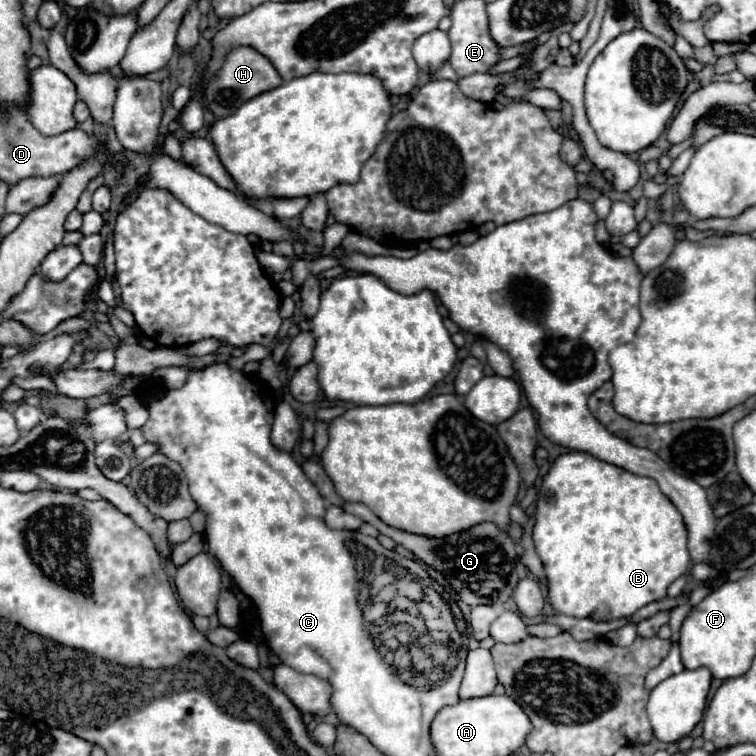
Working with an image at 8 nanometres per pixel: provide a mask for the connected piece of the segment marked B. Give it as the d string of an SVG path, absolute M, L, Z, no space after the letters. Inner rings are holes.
M571 451L571 453L563 453L555 459L555 463L551 465L549 473L543 477L543 485L539 489L539 499L537 499L537 513L535 513L535 527L533 527L533 543L535 543L535 551L543 561L543 569L545 575L549 579L549 599L555 611L563 613L563 615L571 615L571 617L589 617L593 621L615 621L621 617L631 617L637 609L645 607L647 603L653 603L657 599L663 599L667 595L669 585L687 573L689 569L689 551L687 551L687 527L685 521L681 517L681 513L675 509L675 505L659 491L657 481L653 481L651 477L641 477L641 475L633 475L617 465L599 461L595 457L591 457L589 453L581 453L581 451Z

